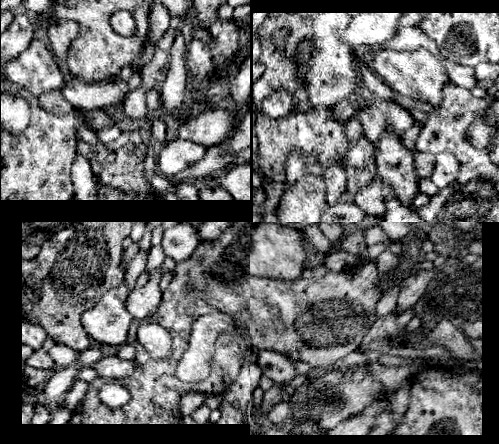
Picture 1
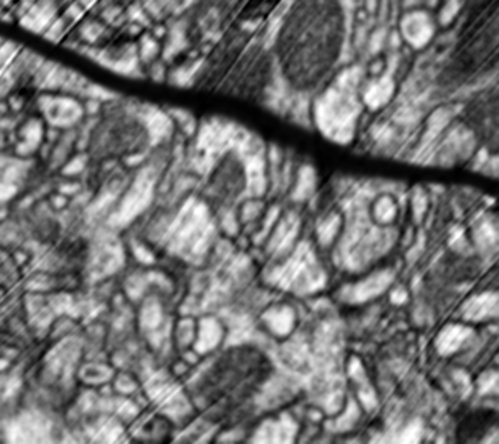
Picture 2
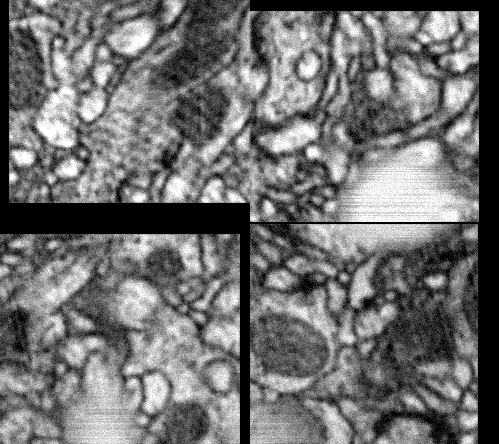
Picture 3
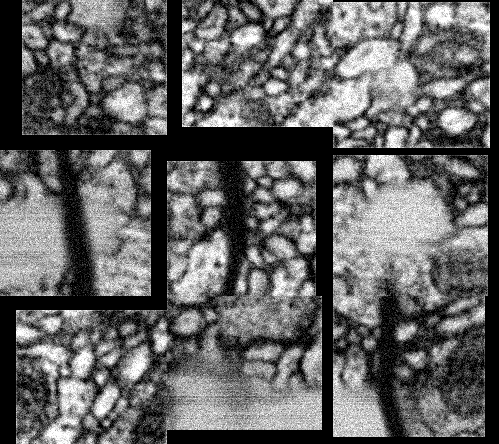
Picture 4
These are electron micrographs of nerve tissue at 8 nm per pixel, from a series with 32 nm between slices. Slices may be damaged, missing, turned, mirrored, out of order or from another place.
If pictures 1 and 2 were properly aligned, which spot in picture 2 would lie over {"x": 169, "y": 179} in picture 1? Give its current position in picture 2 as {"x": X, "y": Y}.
{"x": 444, "y": 365}

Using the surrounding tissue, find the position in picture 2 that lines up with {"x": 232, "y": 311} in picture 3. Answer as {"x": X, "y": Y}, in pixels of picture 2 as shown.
{"x": 290, "y": 243}

